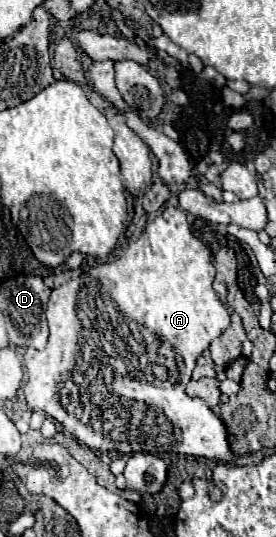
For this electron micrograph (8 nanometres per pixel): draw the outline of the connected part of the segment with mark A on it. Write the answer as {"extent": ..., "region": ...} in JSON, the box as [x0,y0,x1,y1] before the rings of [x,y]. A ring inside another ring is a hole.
{"extent":[24,206,236,464],"region":[[[164,206],[162,214],[156,216],[144,230],[144,234],[132,242],[128,246],[128,250],[110,262],[98,264],[90,270],[86,270],[80,278],[72,278],[70,282],[58,286],[52,290],[48,306],[46,306],[46,320],[48,320],[48,328],[50,328],[50,336],[48,336],[48,344],[44,350],[36,350],[36,348],[28,348],[24,354],[24,396],[26,402],[32,410],[42,410],[48,416],[56,418],[74,438],[78,438],[80,444],[88,446],[94,452],[110,452],[116,450],[120,454],[130,454],[130,452],[148,452],[148,454],[186,454],[186,456],[200,456],[200,458],[210,458],[210,460],[220,460],[230,464],[236,456],[230,448],[230,440],[228,440],[228,428],[222,422],[220,416],[216,416],[208,404],[200,398],[190,398],[186,396],[184,388],[190,382],[190,374],[196,366],[196,358],[210,346],[210,342],[220,336],[228,324],[230,324],[230,316],[226,312],[226,308],[222,306],[222,302],[218,300],[216,292],[212,290],[212,282],[216,276],[214,264],[212,264],[212,254],[210,248],[192,234],[192,228],[186,220],[186,212],[176,208],[176,206]]]}

